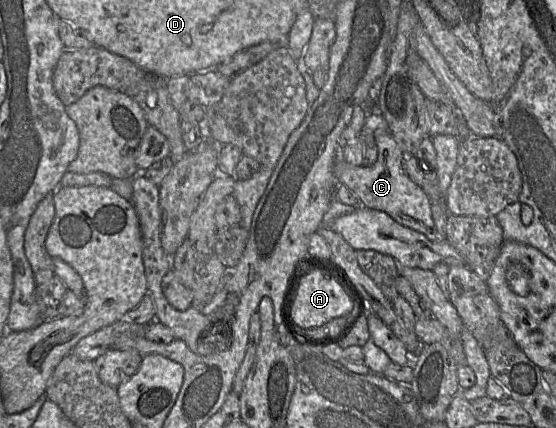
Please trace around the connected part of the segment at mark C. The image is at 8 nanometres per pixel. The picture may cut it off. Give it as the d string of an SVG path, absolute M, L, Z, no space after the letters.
M375 131L374 140L378 149L378 158L370 167L347 163L342 158L339 149L334 164L334 174L338 184L347 186L357 196L360 206L383 211L398 224L423 234L431 241L440 240L432 218L432 202L423 189L415 184L403 169L403 162L407 155L389 131Z

